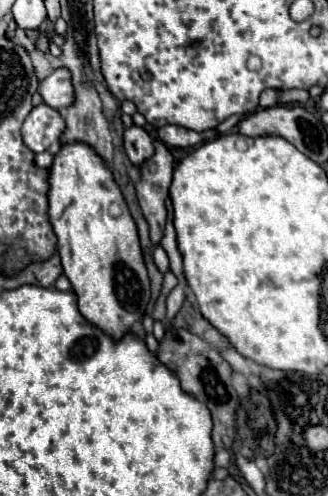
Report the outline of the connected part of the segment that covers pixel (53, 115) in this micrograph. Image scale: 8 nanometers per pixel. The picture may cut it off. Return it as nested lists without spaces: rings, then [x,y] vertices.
[[[47,104],[35,106],[21,126],[23,142],[33,152],[45,152],[55,146],[63,134],[63,118]]]

